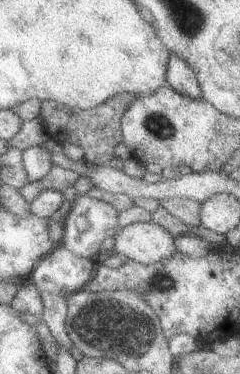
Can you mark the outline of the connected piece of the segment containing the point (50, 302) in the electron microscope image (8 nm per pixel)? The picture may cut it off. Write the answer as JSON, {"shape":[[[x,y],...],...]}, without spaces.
{"shape":[[[45,290],[40,292],[40,296],[44,302],[41,316],[47,323],[49,331],[60,346],[65,346],[71,352],[74,343],[66,330],[66,317],[68,316],[65,309],[66,299],[59,294],[52,294]]]}

